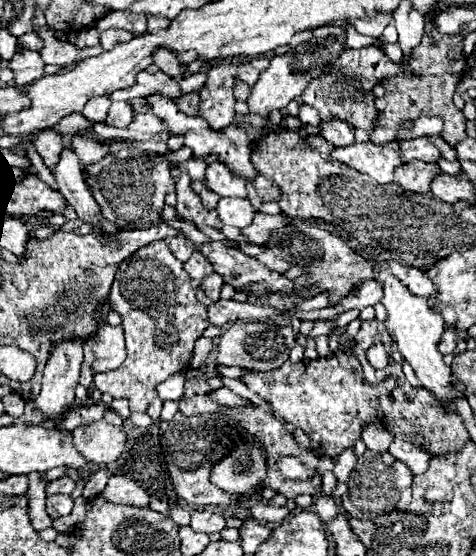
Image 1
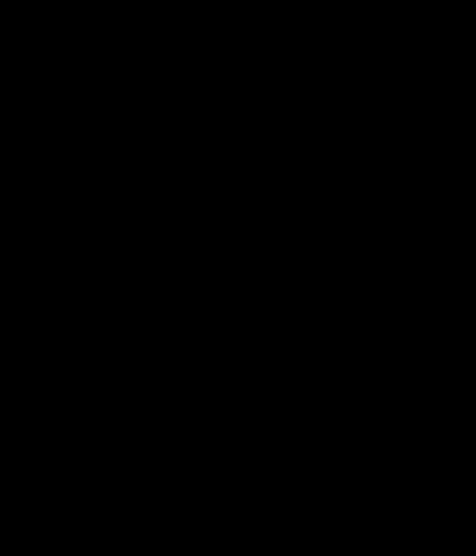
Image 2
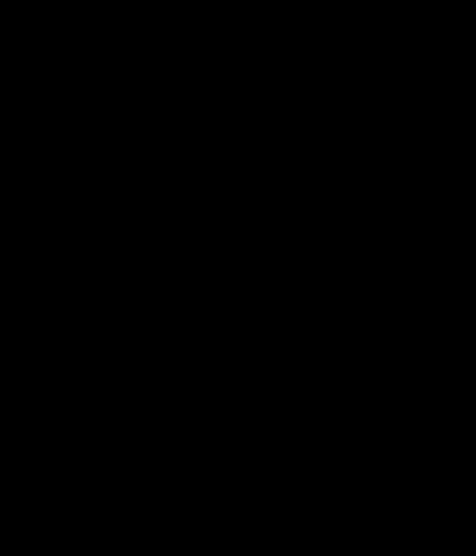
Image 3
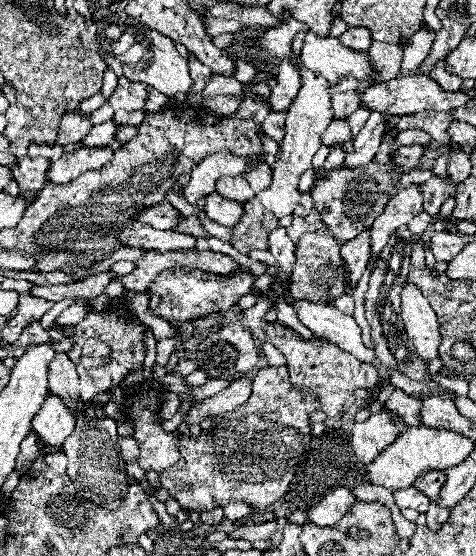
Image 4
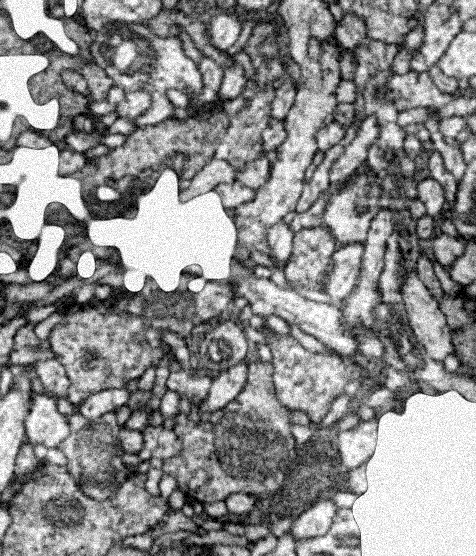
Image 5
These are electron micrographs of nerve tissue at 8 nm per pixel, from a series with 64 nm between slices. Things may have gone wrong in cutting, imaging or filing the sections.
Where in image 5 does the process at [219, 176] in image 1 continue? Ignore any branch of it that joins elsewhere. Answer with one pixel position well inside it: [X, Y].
[233, 195]

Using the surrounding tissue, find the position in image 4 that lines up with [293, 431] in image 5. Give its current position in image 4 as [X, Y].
[305, 430]

